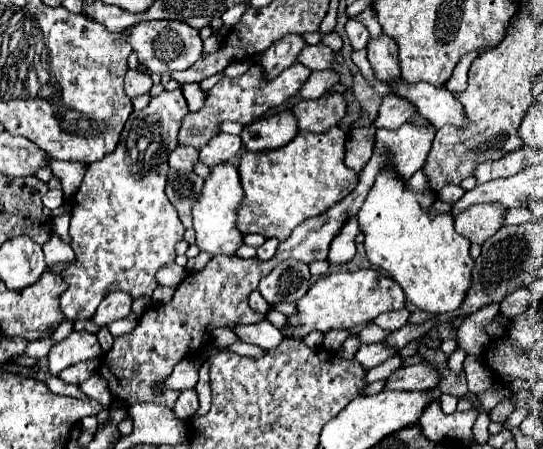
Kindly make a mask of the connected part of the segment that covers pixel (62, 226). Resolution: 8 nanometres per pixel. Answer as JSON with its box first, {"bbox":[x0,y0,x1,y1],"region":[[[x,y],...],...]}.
{"bbox":[53,213,71,243],"region":[[[66,213],[61,216],[53,218],[53,230],[61,237],[61,239],[70,243],[71,239],[69,234],[69,223],[71,214]]]}

